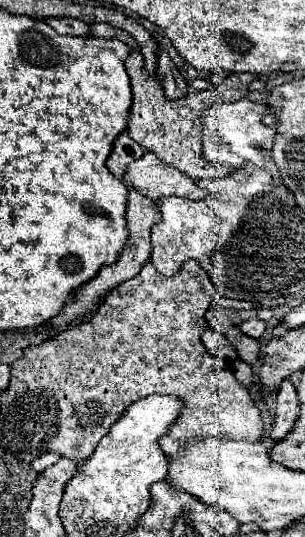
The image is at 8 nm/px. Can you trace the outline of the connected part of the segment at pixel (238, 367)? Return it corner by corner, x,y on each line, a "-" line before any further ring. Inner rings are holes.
236,361
234,363
234,375
236,379
244,385
244,387
250,387
252,385
252,367
244,361

